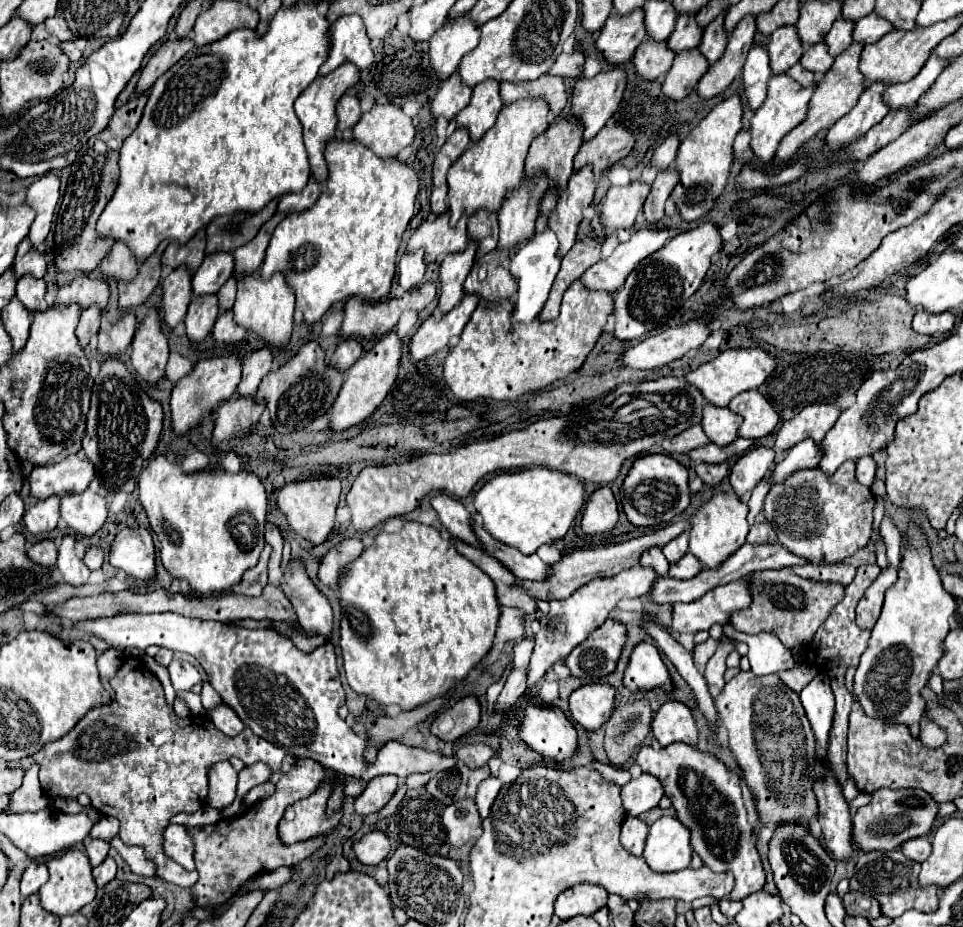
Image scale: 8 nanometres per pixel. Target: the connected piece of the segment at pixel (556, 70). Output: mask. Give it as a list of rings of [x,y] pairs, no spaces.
[[[574,51],[574,55],[562,53],[556,59],[556,63],[552,65],[552,69],[548,71],[548,75],[556,75],[562,79],[578,79],[582,75],[582,67],[584,67],[584,53],[582,51]]]

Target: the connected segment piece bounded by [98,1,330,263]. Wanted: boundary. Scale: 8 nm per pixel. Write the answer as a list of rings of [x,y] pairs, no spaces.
[[[298,1],[294,7],[288,7],[288,9],[282,7],[276,13],[276,17],[272,19],[270,29],[264,37],[258,37],[254,31],[248,31],[248,29],[238,29],[238,31],[228,33],[224,39],[220,39],[216,43],[210,43],[204,47],[192,47],[172,69],[168,69],[152,85],[140,125],[136,127],[136,131],[132,131],[126,137],[126,141],[120,149],[120,179],[118,179],[112,199],[108,201],[106,209],[102,211],[102,215],[98,219],[98,235],[102,239],[112,237],[114,241],[126,243],[126,247],[132,251],[136,261],[142,263],[142,259],[148,259],[148,255],[152,255],[152,251],[156,251],[156,247],[160,245],[162,239],[170,239],[170,241],[176,241],[178,245],[184,245],[184,243],[188,243],[188,239],[192,239],[196,235],[196,231],[204,229],[212,219],[216,219],[220,215],[236,215],[240,211],[258,213],[266,207],[266,203],[270,203],[272,199],[276,199],[284,193],[300,193],[308,185],[310,165],[308,165],[306,147],[302,141],[302,125],[300,125],[292,105],[294,105],[296,97],[316,79],[320,65],[326,61],[328,27],[330,25],[328,25],[326,17],[318,15],[314,3]]]

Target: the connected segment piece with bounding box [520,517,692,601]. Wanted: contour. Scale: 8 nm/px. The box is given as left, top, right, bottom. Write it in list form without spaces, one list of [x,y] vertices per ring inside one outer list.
[[[682,519],[678,523],[672,523],[664,529],[658,529],[654,533],[648,533],[648,535],[642,535],[642,537],[636,537],[636,539],[630,539],[630,541],[624,541],[624,543],[618,543],[618,545],[608,545],[608,547],[598,547],[598,549],[576,549],[568,555],[564,555],[556,565],[552,565],[552,575],[548,581],[544,583],[538,583],[538,581],[522,581],[520,585],[532,595],[532,597],[538,597],[538,599],[544,599],[544,601],[550,601],[550,599],[566,599],[568,595],[572,595],[572,591],[576,591],[578,587],[582,587],[584,583],[596,579],[596,577],[612,577],[612,575],[618,575],[620,571],[624,569],[630,569],[634,565],[638,565],[638,559],[644,551],[648,551],[648,547],[664,547],[668,541],[672,541],[674,537],[678,537],[680,533],[684,533],[688,527],[690,527],[692,519]]]

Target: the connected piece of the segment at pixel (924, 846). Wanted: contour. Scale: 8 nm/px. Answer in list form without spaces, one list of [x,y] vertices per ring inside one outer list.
[[[916,837],[916,839],[912,839],[912,841],[902,843],[900,849],[902,849],[902,853],[904,853],[908,859],[922,863],[922,861],[926,861],[928,855],[930,855],[930,841],[928,841],[928,837]]]

